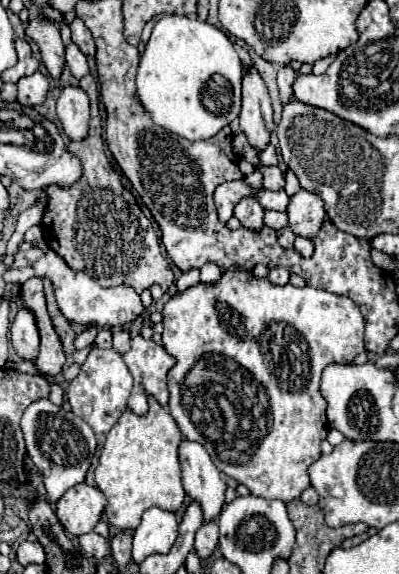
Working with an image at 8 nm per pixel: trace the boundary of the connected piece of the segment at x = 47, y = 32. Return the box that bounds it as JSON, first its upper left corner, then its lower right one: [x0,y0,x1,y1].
[25,18,65,78]

